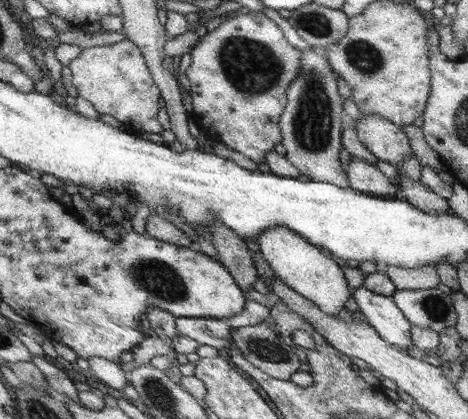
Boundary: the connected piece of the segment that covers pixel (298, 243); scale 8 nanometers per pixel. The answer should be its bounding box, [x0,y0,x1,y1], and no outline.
[258,225,349,316]

